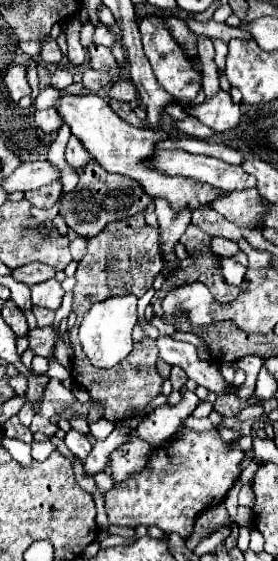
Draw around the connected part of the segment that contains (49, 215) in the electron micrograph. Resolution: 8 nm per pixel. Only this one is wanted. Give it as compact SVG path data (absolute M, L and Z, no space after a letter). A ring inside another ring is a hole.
M62 197L58 199L56 204L51 209L39 209L35 206L31 208L31 214L39 221L52 221L54 216L56 216L59 212L60 205L62 203Z

